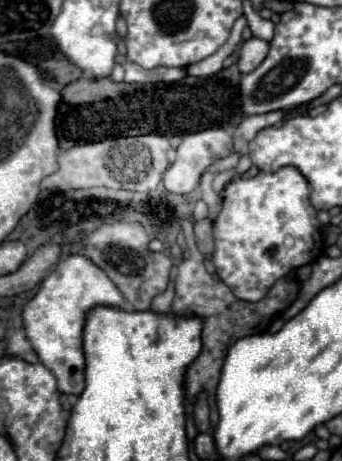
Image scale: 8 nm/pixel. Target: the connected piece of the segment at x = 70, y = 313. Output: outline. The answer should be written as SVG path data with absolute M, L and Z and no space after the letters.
M68 255L56 263L56 267L40 283L38 293L26 303L22 311L26 339L36 351L38 359L58 379L62 393L80 395L84 387L84 351L82 351L82 329L88 309L96 305L126 307L124 295L110 281L110 277L92 263L86 255Z

